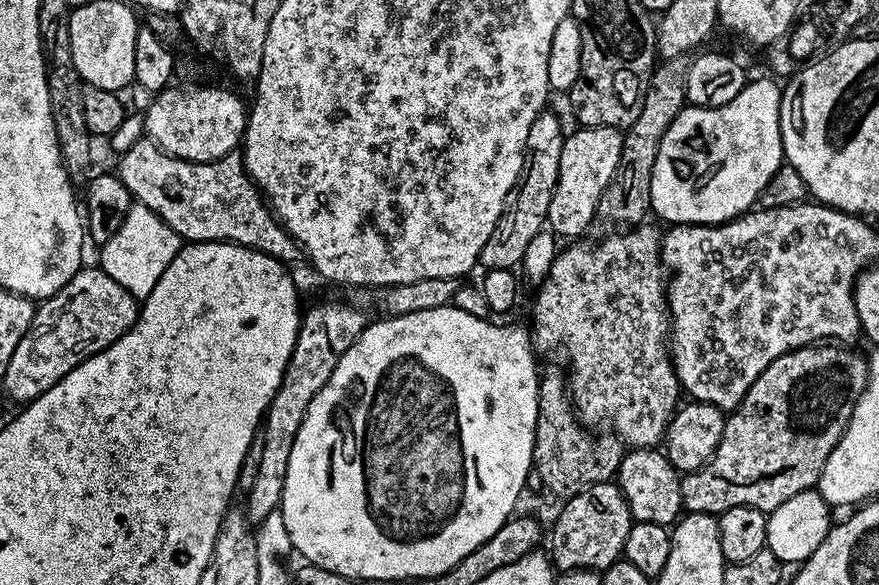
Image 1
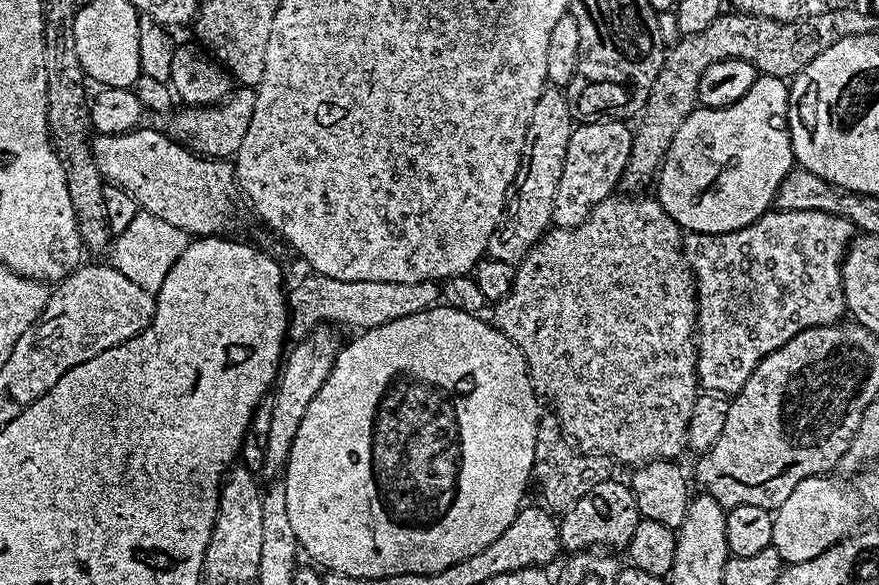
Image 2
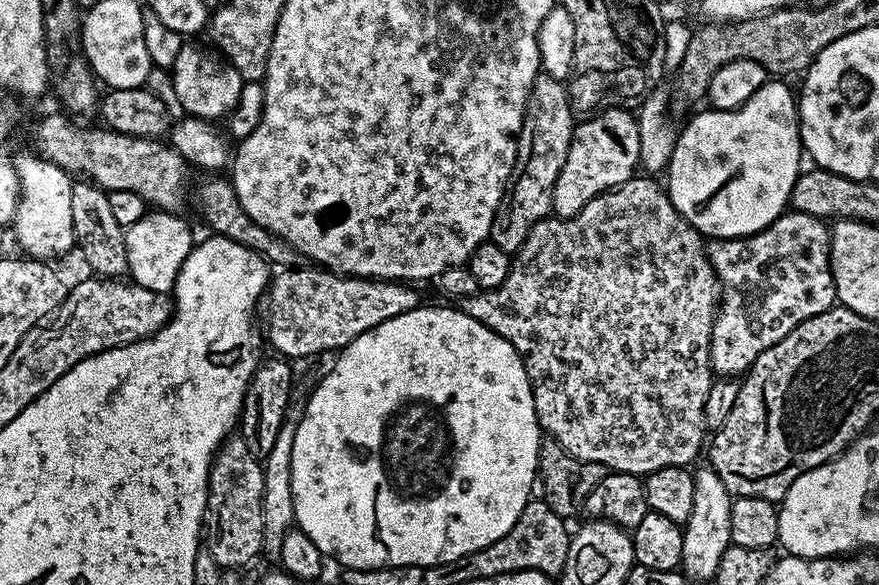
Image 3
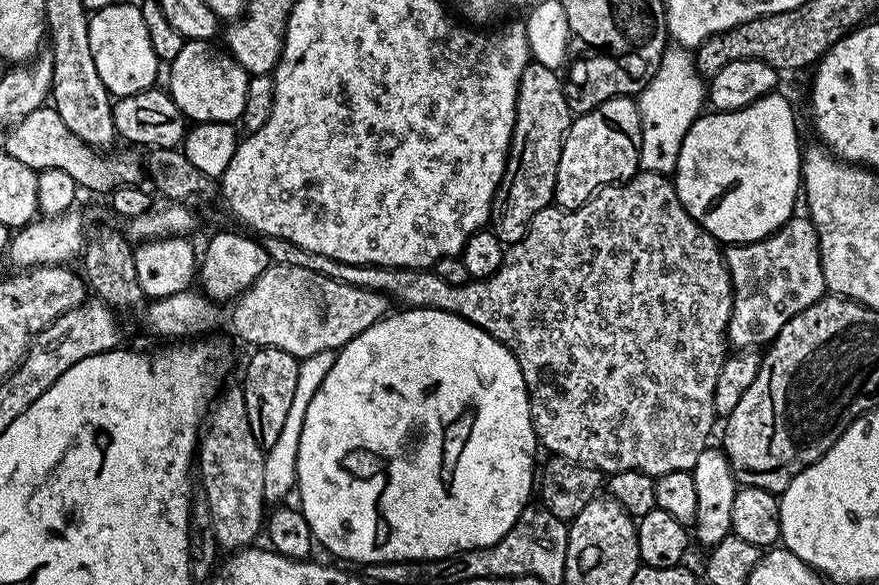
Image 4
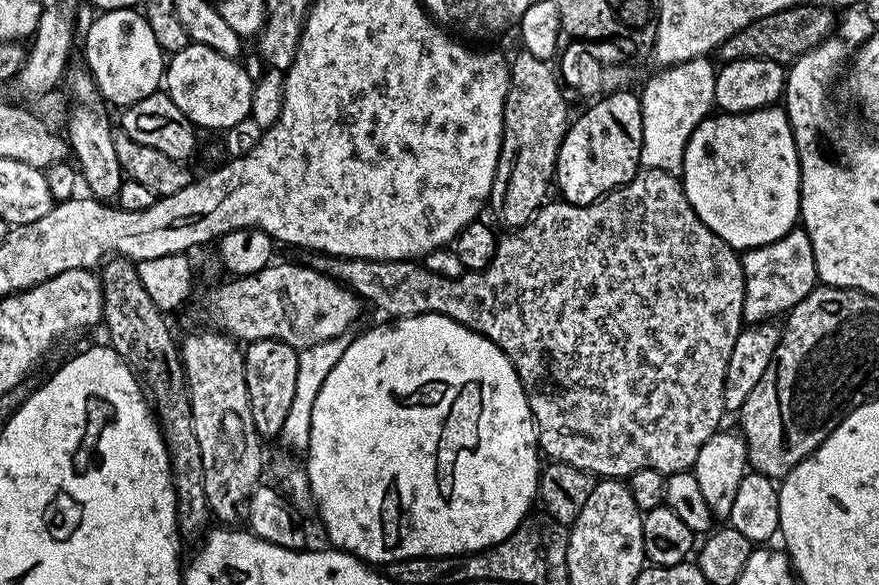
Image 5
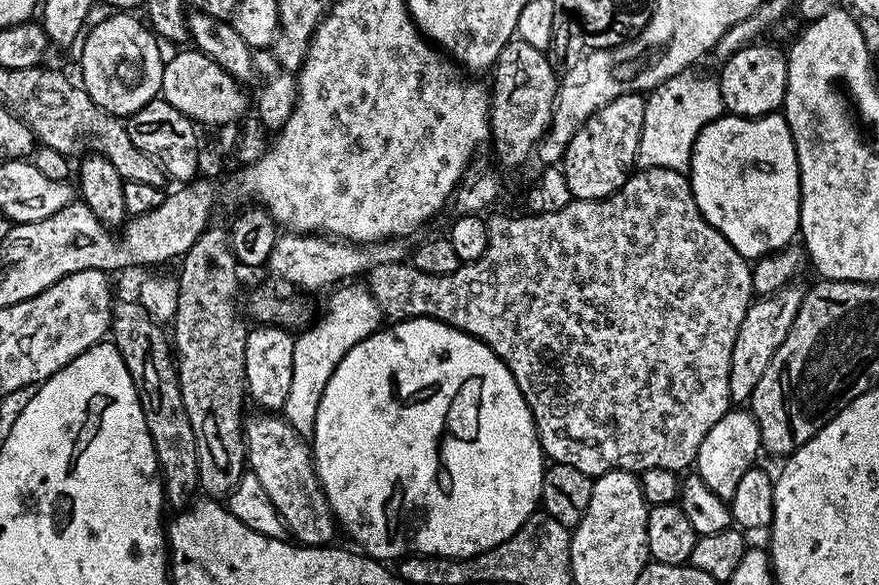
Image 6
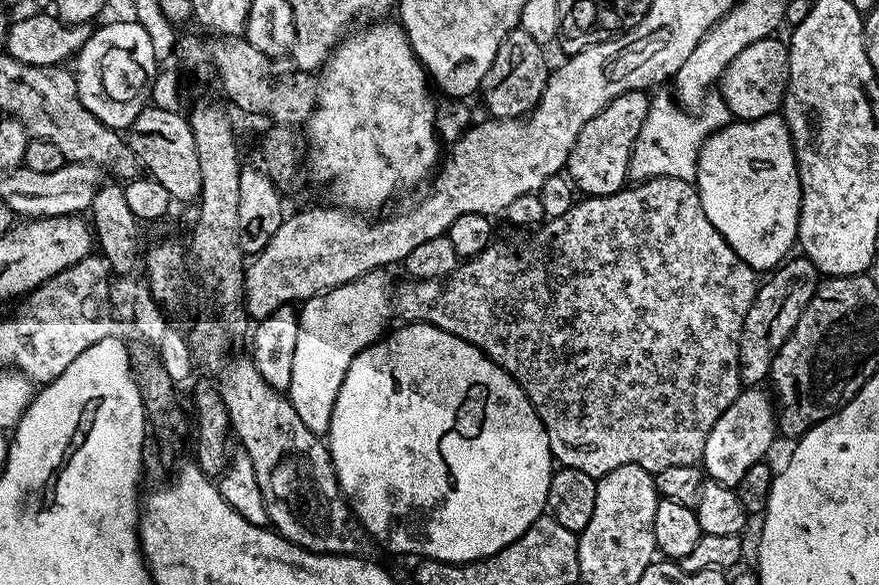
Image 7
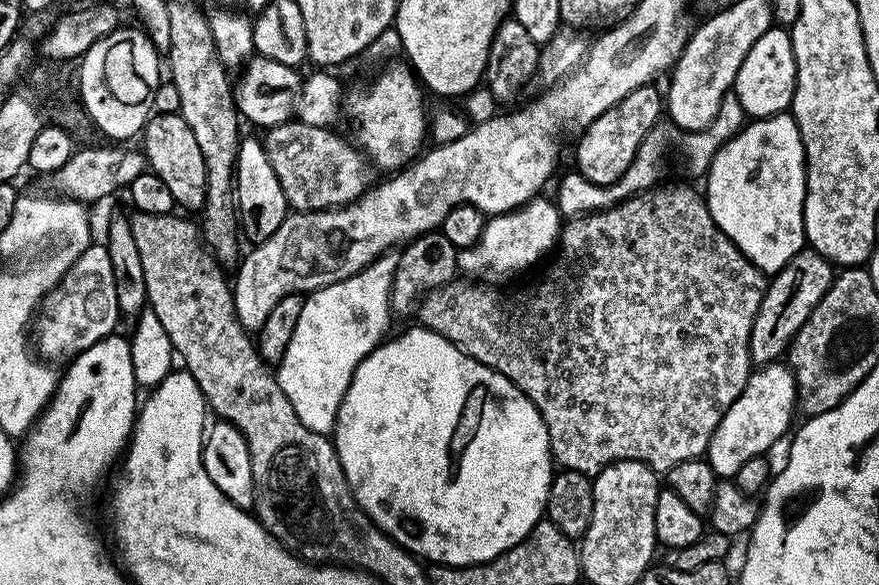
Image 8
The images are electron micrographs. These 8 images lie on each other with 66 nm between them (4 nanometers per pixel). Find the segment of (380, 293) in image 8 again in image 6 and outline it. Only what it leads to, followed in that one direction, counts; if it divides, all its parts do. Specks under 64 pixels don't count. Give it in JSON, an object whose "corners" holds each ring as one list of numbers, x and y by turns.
{"corners":[[340,286,335,289,336,297,328,304,328,317,319,324,313,323,303,329,296,336,294,346,294,383,290,386,290,398,286,398,282,415,298,434,305,438,311,437,312,431,316,428,316,415,318,414,318,404,322,398,322,390,326,390,326,382,330,382,330,374,342,362,344,355,351,350,358,342,362,342,373,332,377,331,382,324,382,313,374,298,368,293,367,287,348,288,352,286]]}

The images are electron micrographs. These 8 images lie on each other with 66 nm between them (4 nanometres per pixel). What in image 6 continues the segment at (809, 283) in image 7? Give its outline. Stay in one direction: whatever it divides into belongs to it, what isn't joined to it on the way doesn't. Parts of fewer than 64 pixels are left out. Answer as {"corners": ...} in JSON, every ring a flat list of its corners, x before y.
{"corners":[[796,287,779,288,772,295,757,299,746,310,738,338,734,338,734,354,730,354,730,401,733,405,744,406,751,401,754,386,758,386,762,374,766,374,766,366,770,366,774,350,786,342,786,334,790,334,790,326,794,326,794,318,802,306,805,293,803,287]]}

